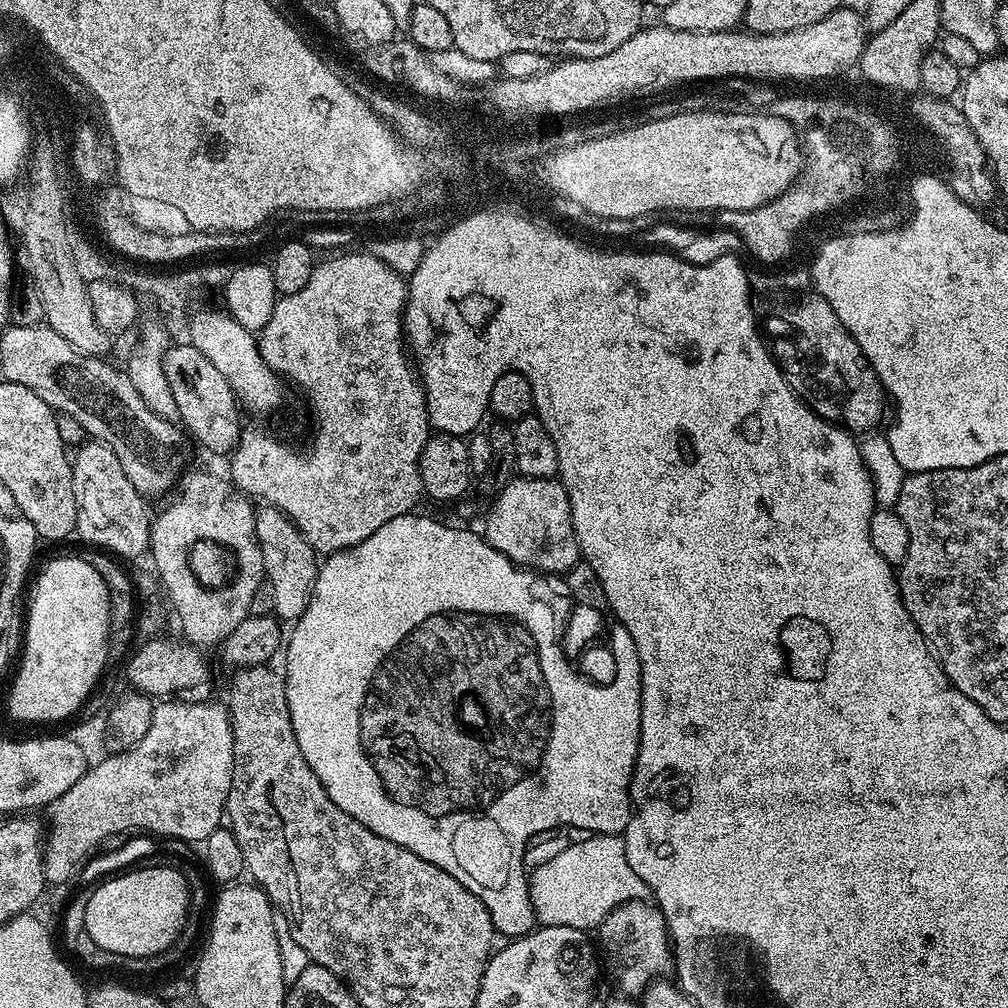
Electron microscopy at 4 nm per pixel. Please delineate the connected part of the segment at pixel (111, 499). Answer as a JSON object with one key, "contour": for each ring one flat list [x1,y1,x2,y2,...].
{"contour":[[89,439,75,449,72,460,72,481,76,503,77,537,89,540,92,546,125,561,136,560,150,548,152,529,145,497,134,490,134,482,126,478,118,454,100,440]]}

